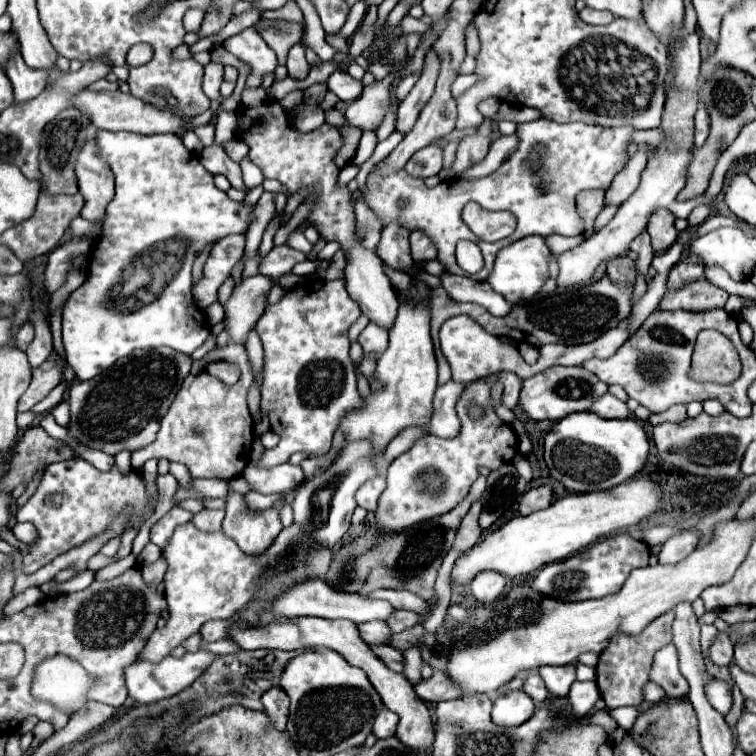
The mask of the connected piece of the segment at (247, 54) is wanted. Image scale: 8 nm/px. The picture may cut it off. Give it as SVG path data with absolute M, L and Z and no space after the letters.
M254 28L242 30L240 34L224 40L224 48L230 54L234 54L236 58L240 58L252 66L252 70L246 78L246 88L260 88L264 76L274 72L274 68L278 64L274 50L266 46L264 38Z

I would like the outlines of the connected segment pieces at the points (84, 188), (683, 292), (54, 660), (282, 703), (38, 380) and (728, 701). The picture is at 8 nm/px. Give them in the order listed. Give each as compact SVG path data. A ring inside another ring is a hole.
M94 138L88 140L78 152L76 176L78 190L86 200L80 216L90 222L104 220L106 206L114 194L114 174L108 162L98 156L98 146Z
M708 280L688 282L682 288L666 290L660 300L660 308L664 310L708 310L722 308L728 300L728 292L710 284Z
M54 654L36 666L36 672L32 678L32 696L38 700L44 700L44 702L50 702L52 706L66 712L68 716L74 716L76 712L86 708L86 704L88 704L86 694L94 684L96 684L96 678L90 676L76 660L72 660L64 654Z
M272 686L262 694L260 702L264 706L264 714L270 718L270 726L284 732L288 722L288 706L290 706L288 694L280 686Z
M46 360L40 368L32 370L32 382L24 396L20 398L18 412L28 412L34 404L44 400L52 388L56 388L62 382L62 370L58 364Z
M722 680L710 682L710 684L706 686L706 694L708 694L710 704L712 704L722 716L726 716L726 714L730 712L730 708L732 708L732 690L730 690L730 686L728 686L726 682L722 682Z

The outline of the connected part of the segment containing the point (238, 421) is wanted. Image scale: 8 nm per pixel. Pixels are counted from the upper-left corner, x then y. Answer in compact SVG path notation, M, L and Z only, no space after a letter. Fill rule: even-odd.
M226 344L224 348L212 350L206 358L196 360L192 364L192 372L186 376L176 400L172 402L166 416L160 420L160 430L156 434L156 440L152 444L148 444L146 448L136 450L132 454L132 466L142 468L144 462L150 458L168 458L172 462L186 464L192 478L232 480L232 478L242 476L240 472L250 462L250 450L252 450L252 440L254 440L254 422L252 422L252 416L246 406L246 392L252 384L252 378L254 378L252 366L250 366L250 360L242 346ZM216 360L236 364L240 368L240 380L228 388L228 394L224 396L224 400L210 404L210 406L196 406L192 396L188 394L188 388L190 388L192 380L200 372L204 372L204 368L210 362L216 362Z

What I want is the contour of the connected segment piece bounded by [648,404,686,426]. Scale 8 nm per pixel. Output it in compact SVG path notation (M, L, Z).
M676 404L672 408L668 408L666 412L660 412L660 414L650 414L650 422L656 426L656 424L662 424L662 422L682 422L686 418L686 406L684 404Z

